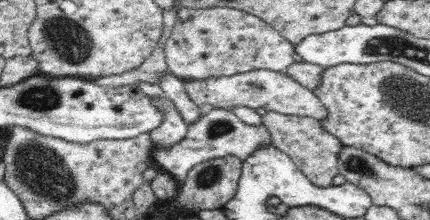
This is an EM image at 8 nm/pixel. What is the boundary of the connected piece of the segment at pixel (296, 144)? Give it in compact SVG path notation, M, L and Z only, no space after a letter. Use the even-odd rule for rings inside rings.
M267 111L263 115L263 124L270 130L272 145L275 149L291 158L297 168L314 185L321 188L333 185L334 177L339 174L339 153L346 145L335 135L328 133L321 124L321 120Z

